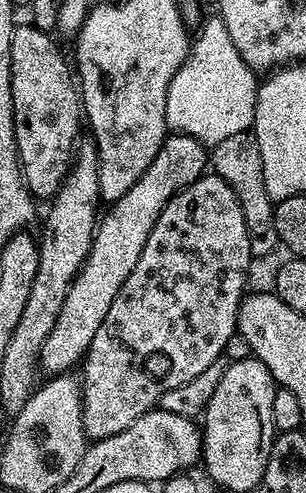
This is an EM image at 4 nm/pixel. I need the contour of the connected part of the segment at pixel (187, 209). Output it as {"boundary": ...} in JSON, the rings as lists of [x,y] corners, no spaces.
{"boundary":[[[205,173],[170,200],[158,221],[154,221],[150,237],[146,237],[138,265],[134,265],[122,289],[118,289],[118,297],[110,301],[106,321],[98,325],[98,333],[94,333],[94,341],[90,341],[84,354],[80,400],[84,434],[89,440],[114,437],[114,433],[130,429],[138,417],[159,404],[167,391],[194,381],[227,352],[228,342],[237,334],[236,313],[246,294],[244,286],[252,262],[242,205],[238,205],[238,197],[234,197],[234,191],[222,177]]]}

